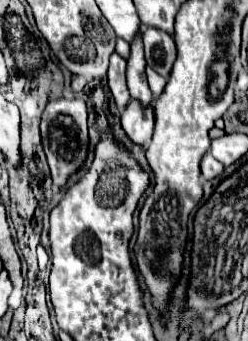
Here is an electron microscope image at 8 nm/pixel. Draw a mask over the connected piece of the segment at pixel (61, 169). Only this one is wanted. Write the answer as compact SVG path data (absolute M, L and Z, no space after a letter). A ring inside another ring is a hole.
M54 99L46 105L42 113L42 123L40 123L40 133L42 133L42 145L44 153L48 157L48 165L52 171L52 181L56 187L64 187L68 177L82 167L86 159L86 149L88 149L88 125L86 125L88 113L86 113L86 103L84 99Z

